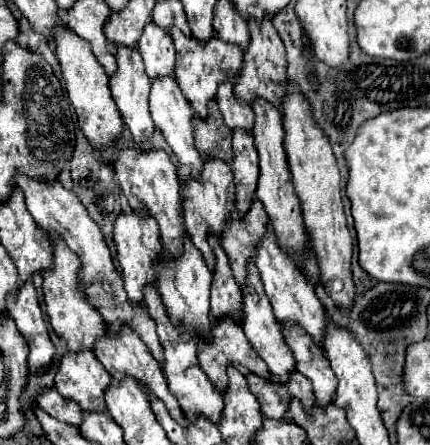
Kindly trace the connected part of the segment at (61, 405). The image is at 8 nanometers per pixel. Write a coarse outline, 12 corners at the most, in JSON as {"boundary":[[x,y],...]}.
{"boundary":[[59,391],[39,395],[39,407],[63,423],[79,427],[81,407]]}

